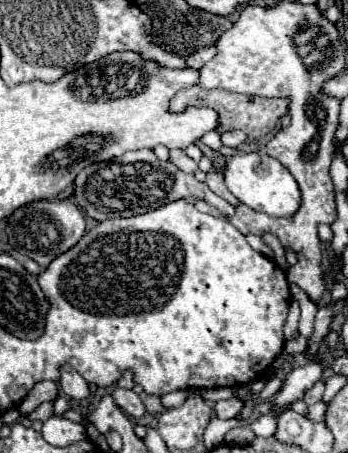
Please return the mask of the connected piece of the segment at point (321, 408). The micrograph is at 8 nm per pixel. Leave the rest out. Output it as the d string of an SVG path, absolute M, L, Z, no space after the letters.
M321 400L314 405L307 406L305 418L311 420L311 422L323 422L325 420L326 409L327 405Z

